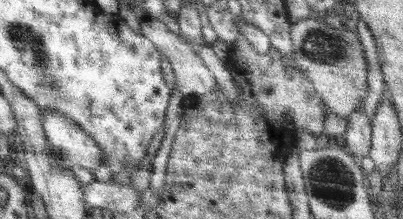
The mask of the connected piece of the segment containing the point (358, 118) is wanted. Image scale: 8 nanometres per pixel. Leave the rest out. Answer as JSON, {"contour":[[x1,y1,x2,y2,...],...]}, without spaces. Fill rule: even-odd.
{"contour":[[354,111,346,119,347,127,343,135,352,155,359,161,368,156,371,149,371,121,364,111]]}

